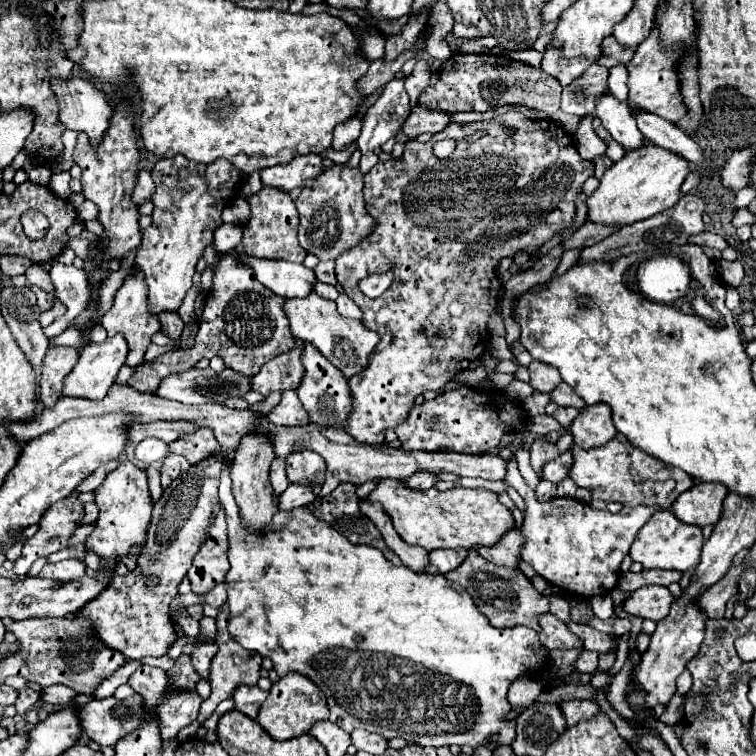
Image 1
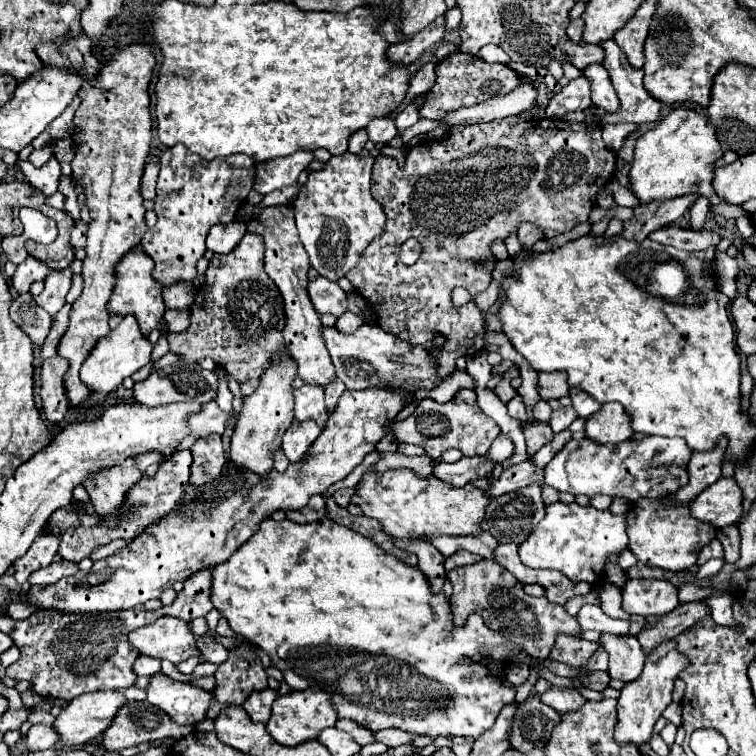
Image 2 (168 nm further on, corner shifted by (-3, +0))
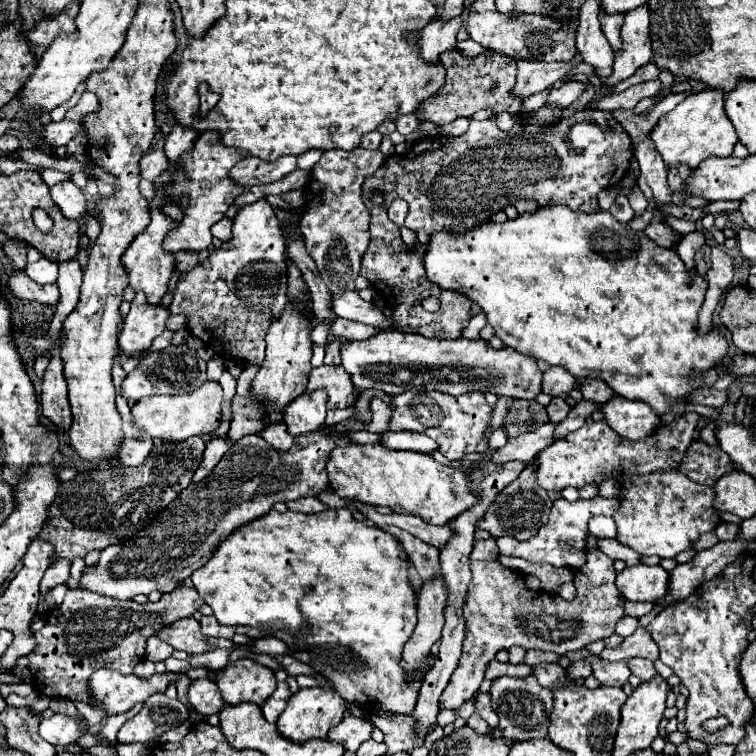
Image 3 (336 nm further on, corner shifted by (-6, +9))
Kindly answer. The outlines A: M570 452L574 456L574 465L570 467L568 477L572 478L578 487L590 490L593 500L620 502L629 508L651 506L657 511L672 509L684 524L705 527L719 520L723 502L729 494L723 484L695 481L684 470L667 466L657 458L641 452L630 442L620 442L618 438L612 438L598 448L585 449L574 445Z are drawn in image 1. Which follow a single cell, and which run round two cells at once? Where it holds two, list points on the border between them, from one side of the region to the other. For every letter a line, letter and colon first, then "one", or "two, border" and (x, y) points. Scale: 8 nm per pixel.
A: two, border (695, 481), (671, 503), (671, 508)

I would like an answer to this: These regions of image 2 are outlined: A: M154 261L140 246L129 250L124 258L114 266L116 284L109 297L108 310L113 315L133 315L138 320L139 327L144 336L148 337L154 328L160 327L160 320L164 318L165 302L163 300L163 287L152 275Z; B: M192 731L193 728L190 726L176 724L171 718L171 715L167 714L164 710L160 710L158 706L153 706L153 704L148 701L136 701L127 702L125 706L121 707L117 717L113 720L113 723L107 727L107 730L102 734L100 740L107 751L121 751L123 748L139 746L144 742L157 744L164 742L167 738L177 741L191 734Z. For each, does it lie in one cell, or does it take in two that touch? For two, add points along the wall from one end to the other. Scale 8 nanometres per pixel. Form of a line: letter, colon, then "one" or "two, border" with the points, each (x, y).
A: one
B: one

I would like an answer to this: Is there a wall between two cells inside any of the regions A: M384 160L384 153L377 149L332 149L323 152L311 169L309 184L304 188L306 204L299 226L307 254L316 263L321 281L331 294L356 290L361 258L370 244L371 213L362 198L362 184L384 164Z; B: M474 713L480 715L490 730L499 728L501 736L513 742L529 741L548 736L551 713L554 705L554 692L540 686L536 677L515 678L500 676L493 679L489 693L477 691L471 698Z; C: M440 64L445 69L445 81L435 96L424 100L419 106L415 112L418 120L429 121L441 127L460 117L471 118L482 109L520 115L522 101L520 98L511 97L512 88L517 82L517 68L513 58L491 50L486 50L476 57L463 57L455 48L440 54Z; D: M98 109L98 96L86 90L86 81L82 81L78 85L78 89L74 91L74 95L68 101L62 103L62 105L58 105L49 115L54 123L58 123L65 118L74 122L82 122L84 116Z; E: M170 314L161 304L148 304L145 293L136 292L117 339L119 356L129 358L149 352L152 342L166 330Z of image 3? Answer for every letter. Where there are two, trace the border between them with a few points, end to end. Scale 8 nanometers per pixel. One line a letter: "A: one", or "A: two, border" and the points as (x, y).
A: one
B: two, border (489, 693), (492, 707), (498, 717), (498, 727)
C: one
D: two, border (85, 89), (78, 100), (65, 113), (65, 117)
E: one

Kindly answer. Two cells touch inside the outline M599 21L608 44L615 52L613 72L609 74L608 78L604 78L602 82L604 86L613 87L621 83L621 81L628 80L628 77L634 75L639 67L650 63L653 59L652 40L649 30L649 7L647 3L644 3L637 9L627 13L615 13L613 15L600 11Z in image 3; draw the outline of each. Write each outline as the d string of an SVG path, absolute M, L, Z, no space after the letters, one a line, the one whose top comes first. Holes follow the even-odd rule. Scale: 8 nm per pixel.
M644 3L623 15L621 49L615 52L613 72L602 80L603 85L608 87L628 80L639 67L650 63L653 59L648 4Z
M600 11L599 21L604 36L606 36L613 52L620 51L622 45L621 27L624 21L624 15L622 13L608 15L604 11Z

